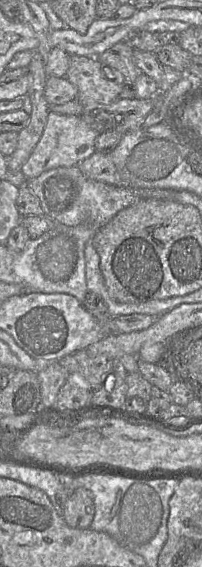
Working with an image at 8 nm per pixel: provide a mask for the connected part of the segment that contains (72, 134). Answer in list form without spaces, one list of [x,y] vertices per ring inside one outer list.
[[[50,111],[39,142],[21,168],[24,177],[28,180],[51,169],[78,165],[96,152],[95,141],[98,135],[99,133],[92,129],[81,116]]]

